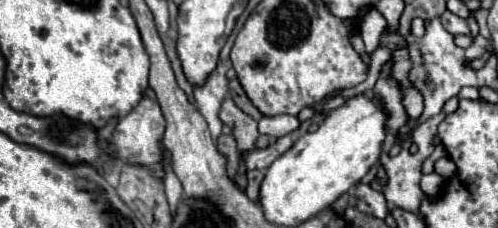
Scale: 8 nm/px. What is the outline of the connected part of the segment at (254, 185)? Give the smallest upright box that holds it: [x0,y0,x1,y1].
[245,171,265,201]

